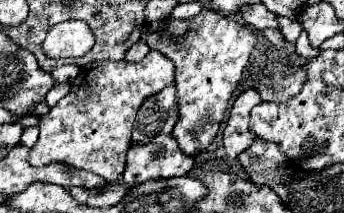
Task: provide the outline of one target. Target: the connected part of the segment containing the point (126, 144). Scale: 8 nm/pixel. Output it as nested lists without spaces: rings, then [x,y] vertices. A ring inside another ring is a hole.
[[[148,51],[148,55],[138,63],[96,61],[96,63],[86,65],[80,71],[80,75],[72,81],[70,93],[56,107],[52,107],[44,119],[40,119],[40,123],[38,123],[40,137],[38,137],[36,145],[30,149],[30,159],[28,159],[30,165],[44,167],[50,163],[68,163],[76,169],[92,171],[92,173],[100,175],[102,179],[106,179],[108,183],[118,181],[126,167],[126,153],[132,145],[130,137],[132,137],[132,127],[134,127],[138,109],[150,95],[156,95],[172,81],[174,81],[174,63],[160,51]]]

